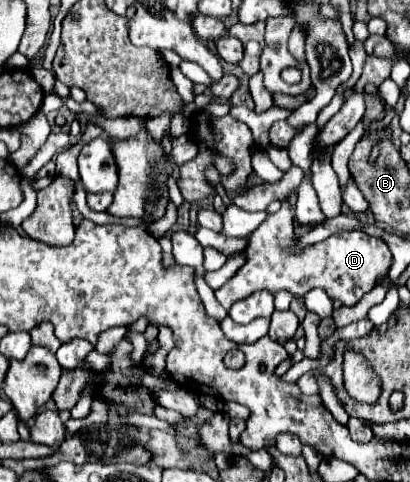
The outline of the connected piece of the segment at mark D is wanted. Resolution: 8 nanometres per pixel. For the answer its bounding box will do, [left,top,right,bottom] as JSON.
[215,201,393,309]

